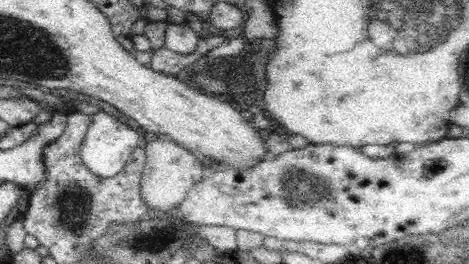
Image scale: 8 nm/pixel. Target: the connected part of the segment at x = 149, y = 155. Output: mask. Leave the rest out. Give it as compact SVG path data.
M163 136L146 144L145 167L140 185L141 193L150 209L162 211L177 208L188 194L188 190L202 178L200 158L177 142Z

